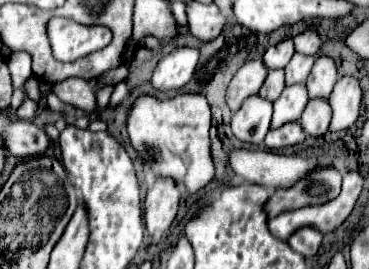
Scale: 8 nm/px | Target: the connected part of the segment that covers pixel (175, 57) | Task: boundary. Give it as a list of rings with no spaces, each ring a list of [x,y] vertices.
[[[176,48],[158,62],[150,84],[158,92],[176,92],[192,78],[196,64],[196,48]]]

